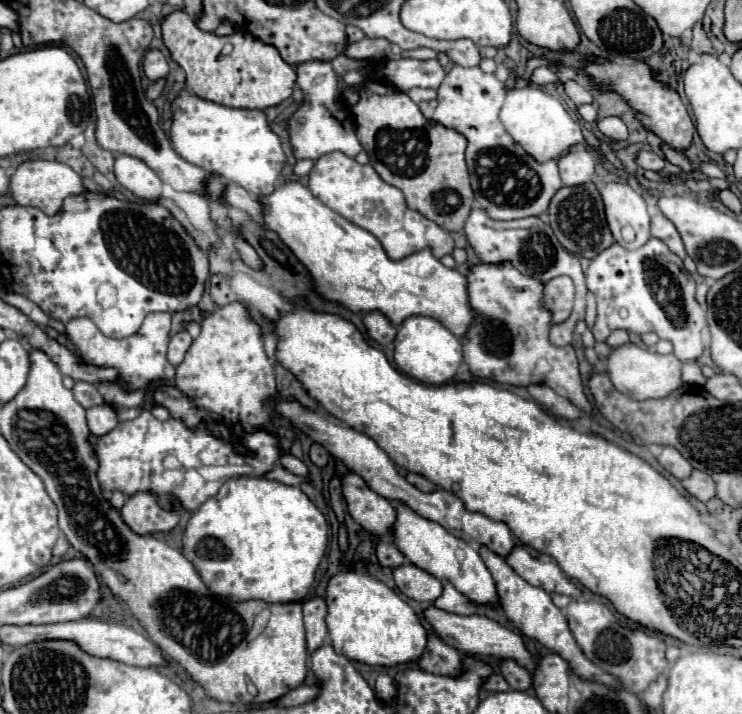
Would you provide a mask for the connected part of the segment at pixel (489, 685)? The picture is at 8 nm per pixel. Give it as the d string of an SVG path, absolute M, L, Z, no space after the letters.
M494 673L482 683L482 689L484 691L508 691L510 687L508 687L508 683L504 681L504 677L500 673Z

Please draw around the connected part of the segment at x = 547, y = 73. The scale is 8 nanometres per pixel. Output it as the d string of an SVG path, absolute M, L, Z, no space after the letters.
M538 67L538 69L534 69L530 81L534 85L546 85L546 83L558 83L558 77L548 67Z

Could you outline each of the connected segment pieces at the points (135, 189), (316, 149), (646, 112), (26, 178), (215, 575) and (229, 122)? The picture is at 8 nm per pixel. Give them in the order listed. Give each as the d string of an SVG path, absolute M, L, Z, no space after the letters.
M118 155L114 165L114 175L122 187L132 191L138 199L158 201L162 197L160 177L140 159L130 155Z
M306 61L302 65L296 65L296 87L304 93L304 105L306 115L300 119L294 119L294 113L288 119L288 135L290 145L296 159L312 159L342 151L348 157L356 157L362 151L362 145L356 137L356 125L352 109L342 99L342 89L338 75L332 69L332 63L326 61Z
M616 59L616 61L606 61L606 63L590 63L584 69L586 75L592 77L594 83L604 85L606 89L612 89L616 93L620 93L638 113L642 123L652 129L656 135L660 135L664 139L664 143L668 143L670 147L684 151L686 147L690 147L692 143L692 135L695 133L695 126L684 107L684 103L680 101L678 93L672 89L666 89L660 81L652 79L650 69L646 63L642 61L634 61L634 59Z
M34 159L34 161L24 161L16 167L14 175L10 177L10 193L14 197L14 201L22 207L38 207L48 215L54 215L60 207L62 201L68 195L76 195L80 191L84 191L86 187L82 185L80 175L70 169L64 163L58 161L46 161L46 159Z
M264 477L228 479L220 491L202 503L186 525L182 555L196 567L204 585L230 601L260 599L266 603L298 603L310 591L316 569L328 543L328 523L316 505L298 487L270 481Z
M186 91L180 93L174 105L170 141L180 157L206 169L208 173L216 173L226 181L244 187L256 197L274 191L286 157L278 135L270 131L262 111L230 109L196 95L188 95Z

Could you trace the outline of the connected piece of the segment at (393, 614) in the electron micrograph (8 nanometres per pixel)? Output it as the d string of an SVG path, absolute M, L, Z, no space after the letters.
M342 571L334 575L326 589L328 633L334 651L366 665L394 667L422 659L428 643L428 631L414 609L402 601L390 587L372 575Z

